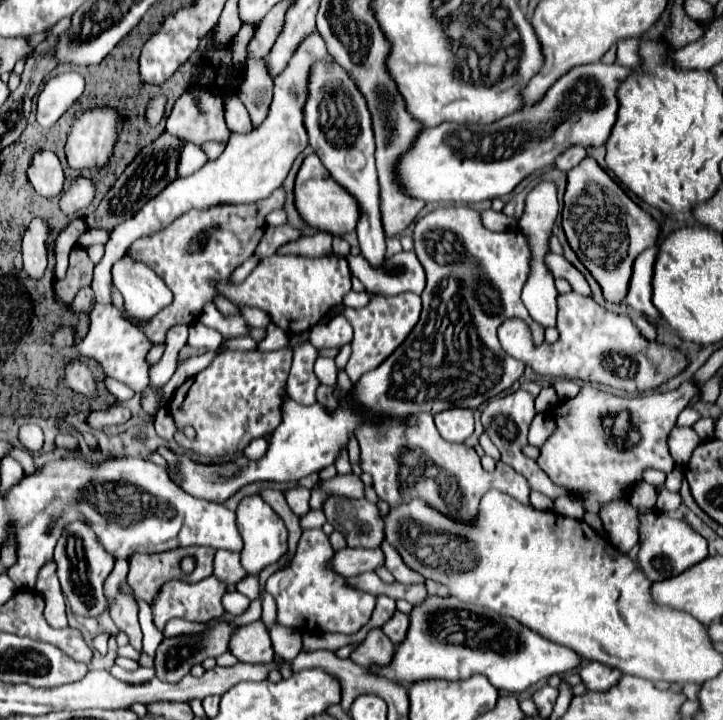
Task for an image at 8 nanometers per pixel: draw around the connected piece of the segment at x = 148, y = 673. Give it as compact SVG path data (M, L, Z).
M112 666L110 674L112 674L114 678L118 678L118 680L126 682L126 684L144 684L144 682L148 682L148 680L152 680L152 678L156 676L154 668L138 668L138 670L128 672L128 670L122 670L122 668L118 668L118 666Z

